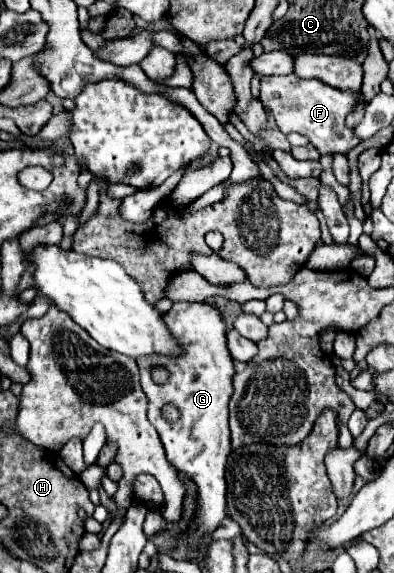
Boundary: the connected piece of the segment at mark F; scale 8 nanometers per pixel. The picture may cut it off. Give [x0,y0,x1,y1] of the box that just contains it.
[259,74,361,154]

